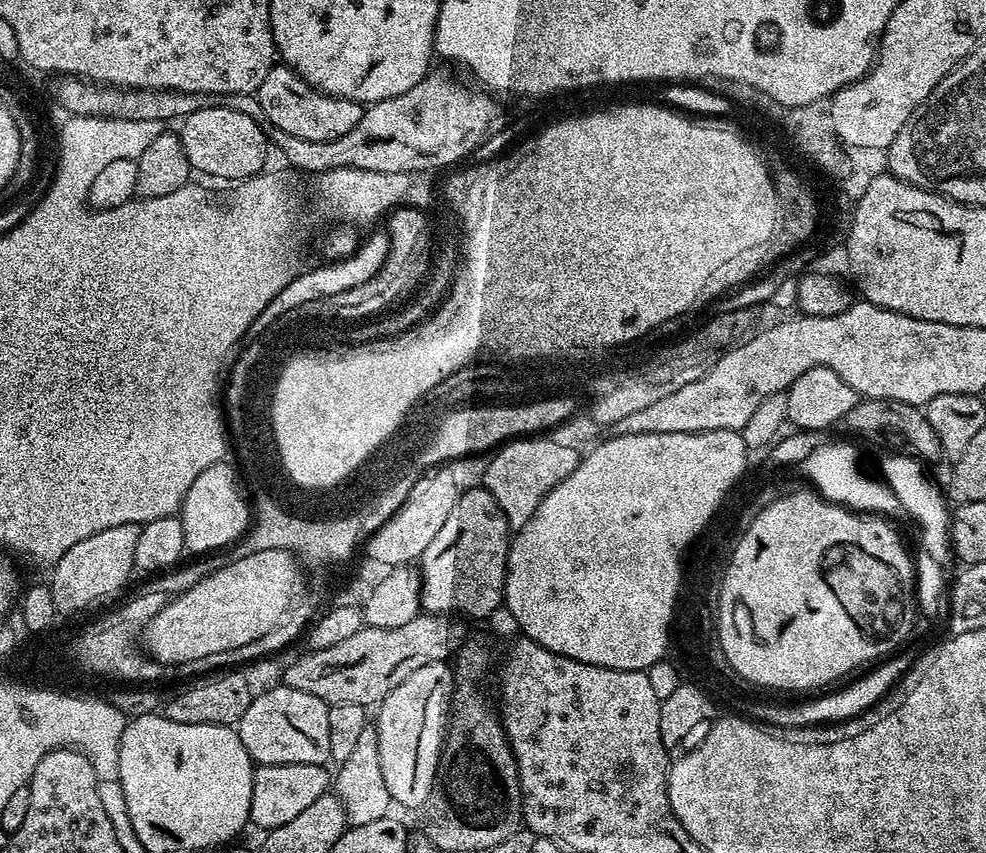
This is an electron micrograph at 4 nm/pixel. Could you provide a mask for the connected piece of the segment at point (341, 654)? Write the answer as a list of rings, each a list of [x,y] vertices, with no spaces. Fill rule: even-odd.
[[[421,614],[410,622],[404,623],[403,626],[394,626],[394,630],[362,627],[358,630],[358,634],[353,634],[334,646],[313,648],[305,651],[305,656],[290,661],[284,668],[283,687],[302,690],[302,694],[314,694],[314,698],[322,698],[322,702],[326,702],[329,706],[349,704],[362,706],[366,710],[379,706],[386,698],[386,694],[390,694],[394,686],[402,686],[402,682],[410,678],[414,670],[419,670],[422,666],[430,666],[430,662],[448,662],[455,657],[457,650],[462,647],[466,639],[463,624],[465,621],[456,619],[460,618],[453,618],[448,614]]]

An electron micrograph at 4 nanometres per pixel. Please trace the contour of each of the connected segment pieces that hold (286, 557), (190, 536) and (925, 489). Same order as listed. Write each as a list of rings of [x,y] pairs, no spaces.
[[[286,549],[261,550],[239,559],[238,562],[230,562],[214,570],[214,574],[202,577],[185,592],[171,597],[162,606],[162,610],[158,610],[154,618],[150,618],[148,627],[142,633],[143,639],[148,639],[147,655],[162,665],[179,666],[208,654],[236,650],[266,634],[275,633],[288,615],[292,596],[296,596],[296,588],[300,588],[300,572],[292,568],[292,560]]]
[[[228,462],[206,466],[206,470],[194,478],[194,486],[186,490],[178,515],[182,522],[185,549],[192,554],[212,554],[227,549],[235,545],[250,527],[249,501],[244,492],[240,493],[236,472]]]
[[[892,452],[889,456],[881,458],[879,475],[898,498],[901,509],[905,513],[909,512],[916,519],[916,524],[920,527],[920,540],[924,543],[922,544],[923,552],[930,554],[940,568],[948,570],[951,564],[954,564],[950,531],[950,504],[945,493],[941,489],[939,492],[932,485],[932,480],[924,473],[923,467],[925,468],[925,465],[915,455],[903,456],[900,452]]]

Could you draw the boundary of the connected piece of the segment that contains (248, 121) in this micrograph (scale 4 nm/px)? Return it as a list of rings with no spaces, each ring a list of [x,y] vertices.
[[[194,110],[194,114],[179,121],[178,135],[188,159],[188,167],[193,173],[201,172],[216,180],[239,182],[251,180],[253,176],[259,176],[265,171],[264,163],[270,151],[268,137],[264,135],[261,124],[254,122],[254,118],[246,118],[246,114],[238,114],[238,110]]]

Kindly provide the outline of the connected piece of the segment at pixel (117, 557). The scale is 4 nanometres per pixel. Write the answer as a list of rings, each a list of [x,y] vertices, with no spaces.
[[[141,525],[110,526],[99,534],[90,534],[83,542],[74,542],[56,564],[51,565],[52,580],[50,587],[54,594],[54,606],[57,613],[80,612],[87,604],[100,600],[103,596],[112,596],[128,579],[136,568],[134,546],[138,546]]]

